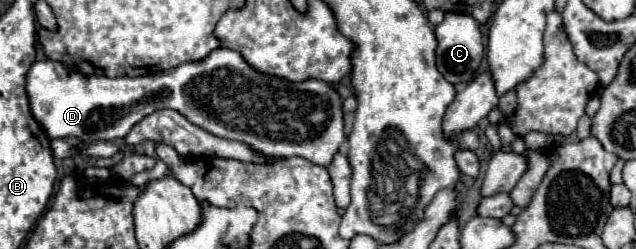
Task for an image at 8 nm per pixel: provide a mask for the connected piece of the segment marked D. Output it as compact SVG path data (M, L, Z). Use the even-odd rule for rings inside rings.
M215 49L203 61L183 63L179 67L159 71L143 77L107 77L107 75L83 75L77 69L65 67L59 61L35 61L27 73L27 95L35 121L45 129L49 139L79 139L89 145L95 141L123 139L135 123L149 113L169 107L179 111L189 123L225 139L245 141L267 157L305 157L315 165L329 165L339 145L345 141L343 131L343 99L325 81L309 79L303 83L281 81L249 69L245 59L231 49Z

